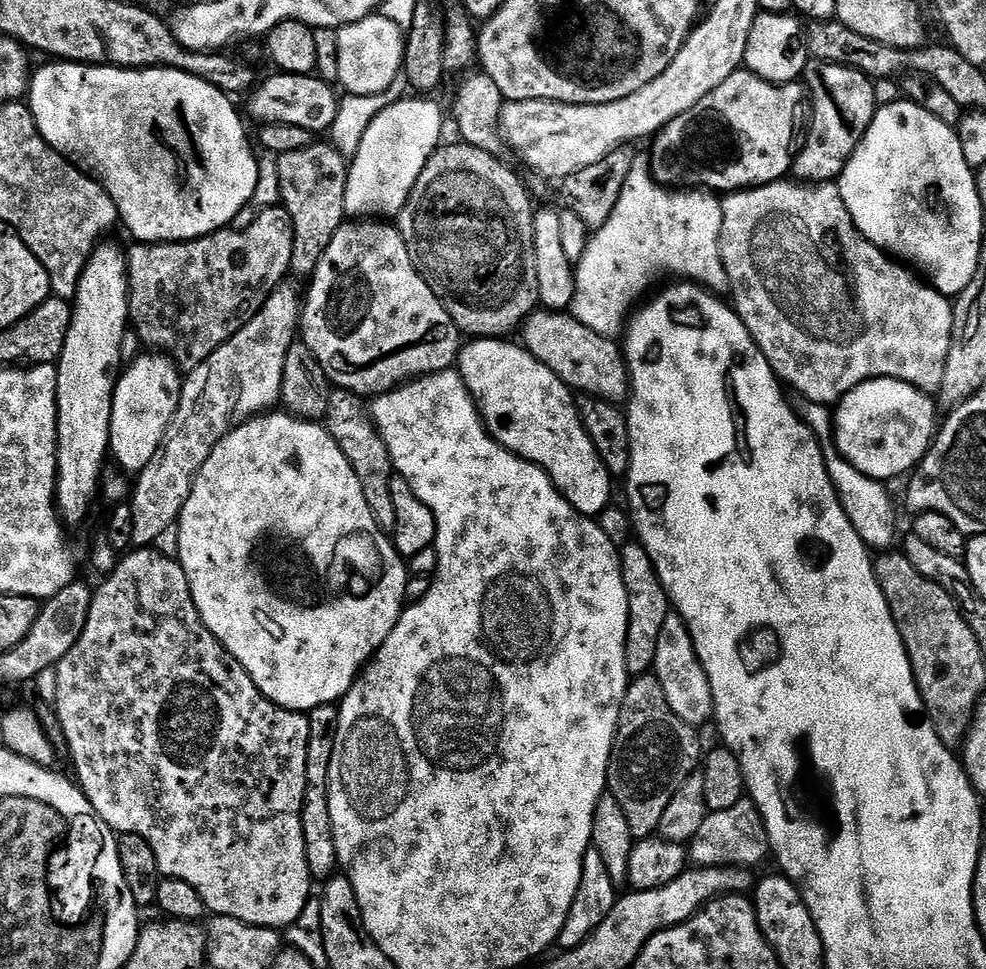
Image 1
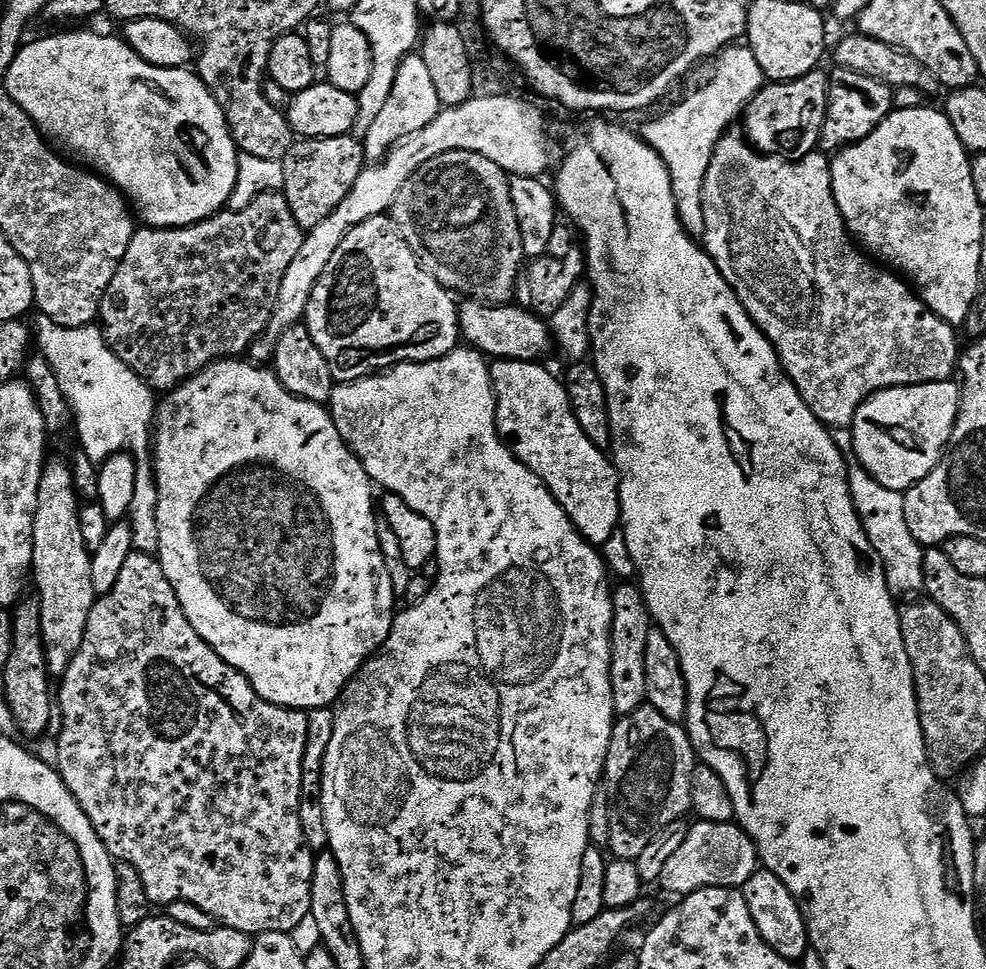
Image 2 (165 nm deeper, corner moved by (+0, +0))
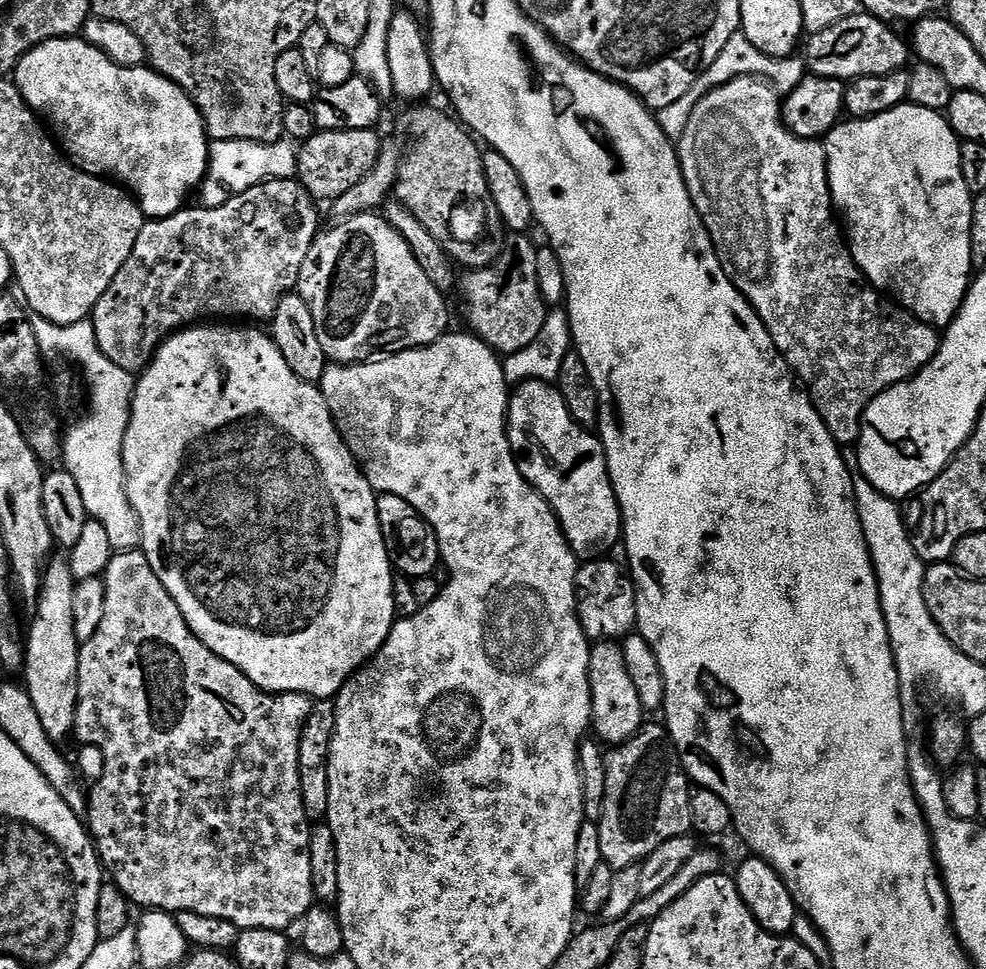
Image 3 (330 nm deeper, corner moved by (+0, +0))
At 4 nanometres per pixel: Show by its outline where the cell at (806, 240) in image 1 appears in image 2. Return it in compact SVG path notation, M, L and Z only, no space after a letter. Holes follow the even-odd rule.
M725 134L720 137L716 150L710 158L710 166L706 170L706 178L702 186L702 210L704 211L702 244L708 257L718 266L722 278L726 278L726 282L742 302L746 314L760 327L761 334L774 346L776 357L784 367L785 374L791 378L798 394L802 394L806 406L810 406L810 410L819 418L821 424L832 430L847 429L859 408L875 392L885 392L887 388L905 388L911 384L933 384L939 380L953 379L962 355L962 344L956 341L957 329L947 324L942 318L938 318L938 314L934 314L927 308L919 295L899 275L873 262L854 243L853 237L844 227L844 219L836 205L829 157L820 150L799 158L785 158L783 155L765 156L757 152L741 135L740 137L732 135Z

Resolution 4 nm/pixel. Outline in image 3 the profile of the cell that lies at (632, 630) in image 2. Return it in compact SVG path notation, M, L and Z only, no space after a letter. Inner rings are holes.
M596 642L590 648L588 663L588 686L592 695L591 731L607 746L619 746L645 723L646 709L638 698L638 690L634 690L634 682L630 682L630 674L626 670L624 653L616 642Z

